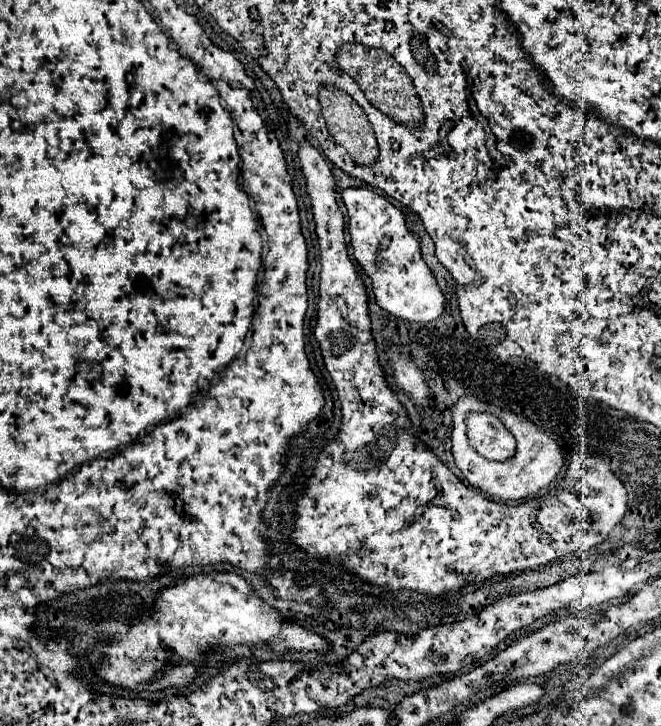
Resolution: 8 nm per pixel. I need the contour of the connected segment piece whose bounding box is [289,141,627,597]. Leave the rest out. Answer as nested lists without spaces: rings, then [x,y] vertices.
[[[309,141],[299,143],[297,157],[301,163],[301,173],[307,181],[307,195],[311,199],[315,233],[319,237],[319,257],[323,265],[317,327],[313,333],[319,341],[325,369],[331,375],[341,401],[341,427],[337,437],[329,441],[323,451],[319,451],[305,487],[295,497],[293,531],[289,541],[315,559],[327,561],[329,557],[337,557],[343,561],[345,569],[369,585],[391,591],[407,589],[427,597],[453,595],[469,583],[543,567],[565,555],[581,549],[589,551],[591,547],[601,545],[621,523],[627,511],[627,491],[603,459],[573,452],[565,481],[553,497],[543,497],[521,505],[505,505],[495,503],[463,485],[435,453],[431,453],[413,433],[407,433],[411,423],[405,407],[385,385],[383,371],[377,363],[376,344],[367,315],[367,291],[347,255],[343,237],[345,219],[335,201],[333,173],[325,157]]]

